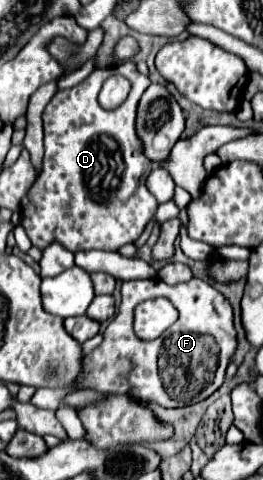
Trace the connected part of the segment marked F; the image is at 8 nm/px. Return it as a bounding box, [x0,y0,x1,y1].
[32,277,236,411]

